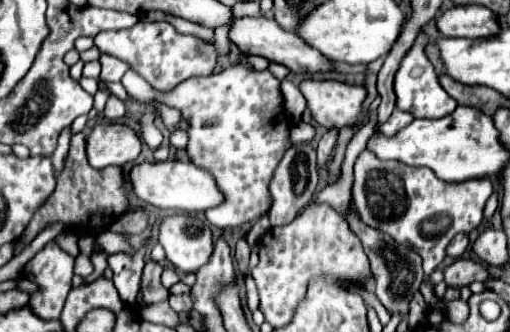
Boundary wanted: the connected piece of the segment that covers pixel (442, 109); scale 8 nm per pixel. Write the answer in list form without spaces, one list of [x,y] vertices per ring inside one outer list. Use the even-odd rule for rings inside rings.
[[[419,34],[413,48],[403,58],[397,74],[395,74],[395,96],[397,96],[397,108],[403,112],[413,114],[415,118],[443,118],[455,110],[455,100],[441,88],[437,74],[427,60],[423,48],[429,42],[425,34]]]

